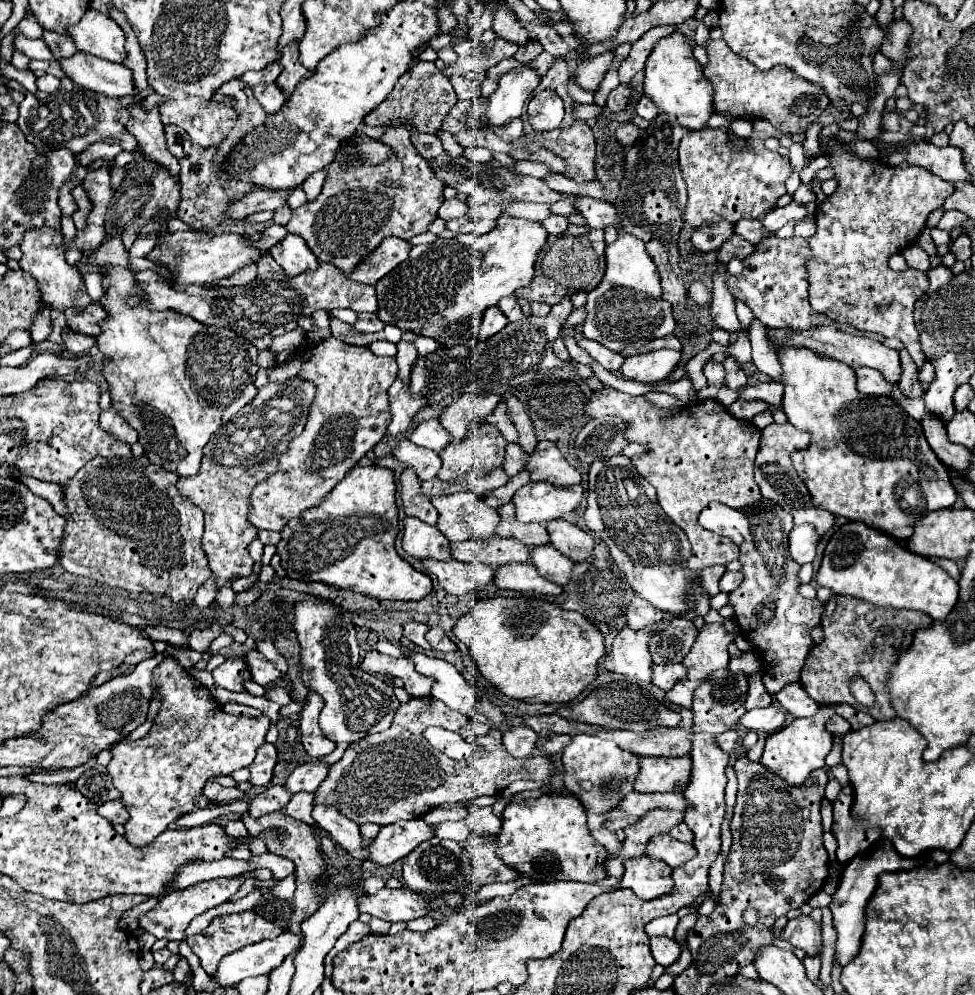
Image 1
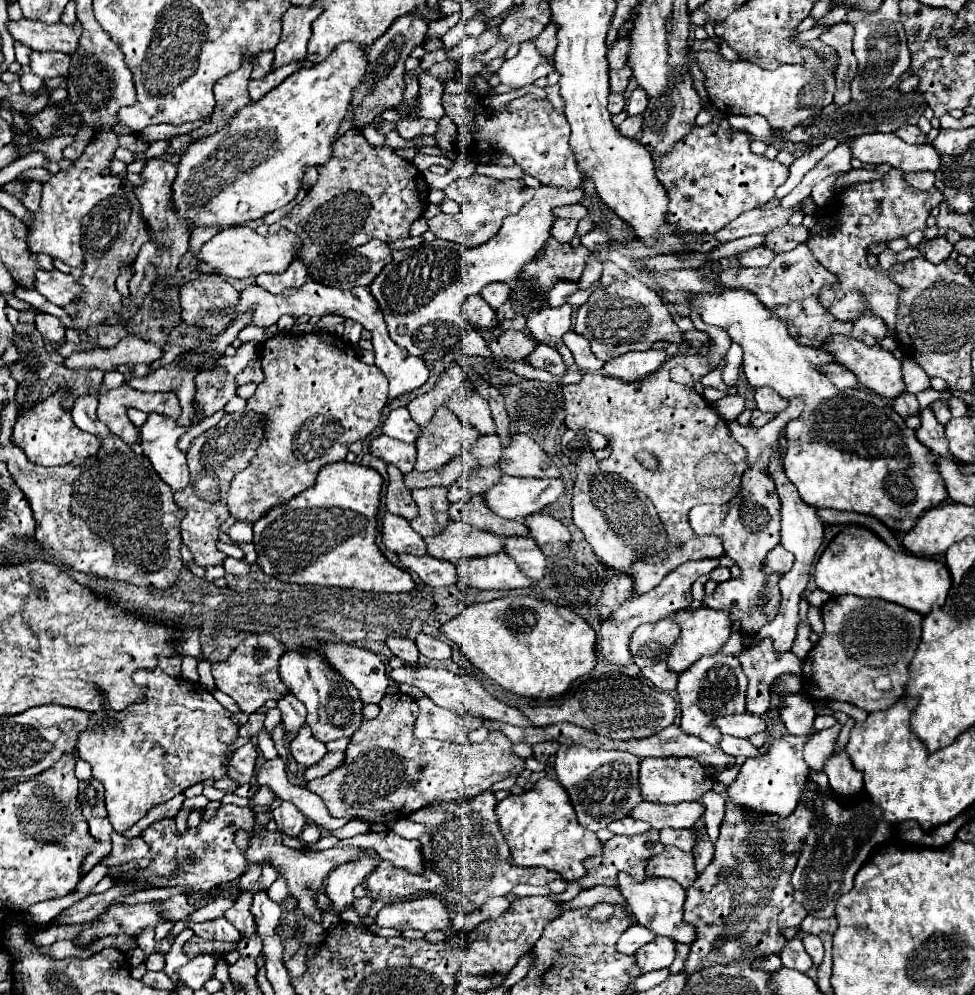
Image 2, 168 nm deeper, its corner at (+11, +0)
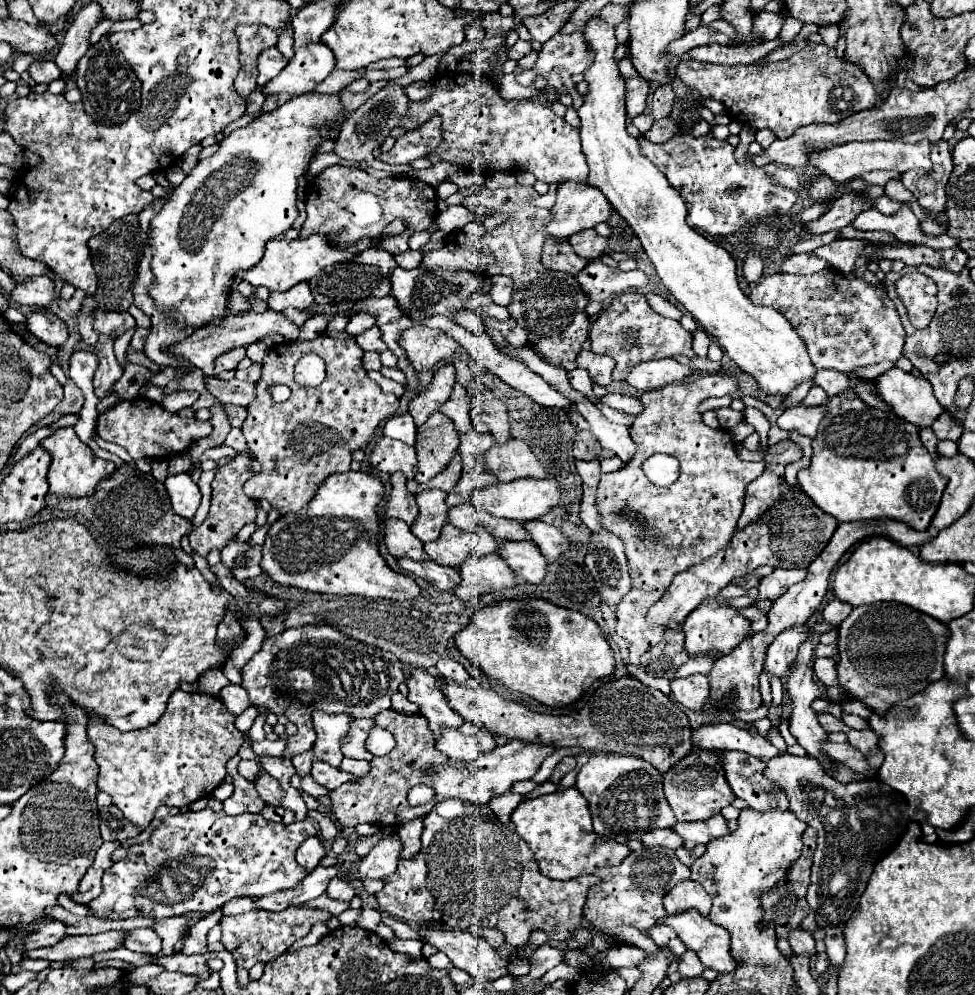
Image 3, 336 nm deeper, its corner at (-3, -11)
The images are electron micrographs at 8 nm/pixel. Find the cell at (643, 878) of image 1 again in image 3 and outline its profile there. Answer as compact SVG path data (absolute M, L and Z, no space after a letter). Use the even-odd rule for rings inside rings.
M685 911L673 917L665 917L661 923L673 927L687 949L697 951L697 957L705 967L717 969L721 973L735 971L737 961L731 955L729 937L723 927L717 927L697 911Z

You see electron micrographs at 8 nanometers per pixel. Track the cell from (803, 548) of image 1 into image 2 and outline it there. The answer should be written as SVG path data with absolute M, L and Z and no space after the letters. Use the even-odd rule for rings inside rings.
M777 544L769 554L767 554L767 560L765 560L765 570L767 572L789 572L791 566L793 566L793 554L789 550L785 550L781 544Z

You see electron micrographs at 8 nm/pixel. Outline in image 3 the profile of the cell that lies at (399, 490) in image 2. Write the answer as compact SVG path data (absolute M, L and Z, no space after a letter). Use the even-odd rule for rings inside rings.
M393 473L391 475L391 495L385 505L385 515L401 519L405 523L413 523L417 519L417 503L415 497L405 489L405 475Z

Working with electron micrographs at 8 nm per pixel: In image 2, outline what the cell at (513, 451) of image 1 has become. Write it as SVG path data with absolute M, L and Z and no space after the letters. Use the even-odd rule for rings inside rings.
M489 434L489 436L481 436L477 440L477 446L471 450L471 454L477 458L479 466L483 468L491 468L497 466L501 462L501 440L497 434Z

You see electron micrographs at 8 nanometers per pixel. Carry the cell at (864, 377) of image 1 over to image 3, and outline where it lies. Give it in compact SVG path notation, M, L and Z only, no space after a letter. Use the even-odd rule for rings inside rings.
M817 371L815 373L815 385L823 387L829 397L839 395L841 391L849 389L849 377L841 371Z

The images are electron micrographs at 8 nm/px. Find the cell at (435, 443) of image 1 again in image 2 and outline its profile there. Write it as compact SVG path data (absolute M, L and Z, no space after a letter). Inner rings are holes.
M397 408L387 416L387 420L383 424L383 432L391 438L403 440L407 444L415 444L417 442L417 432L421 432L421 426L413 422L407 408Z

